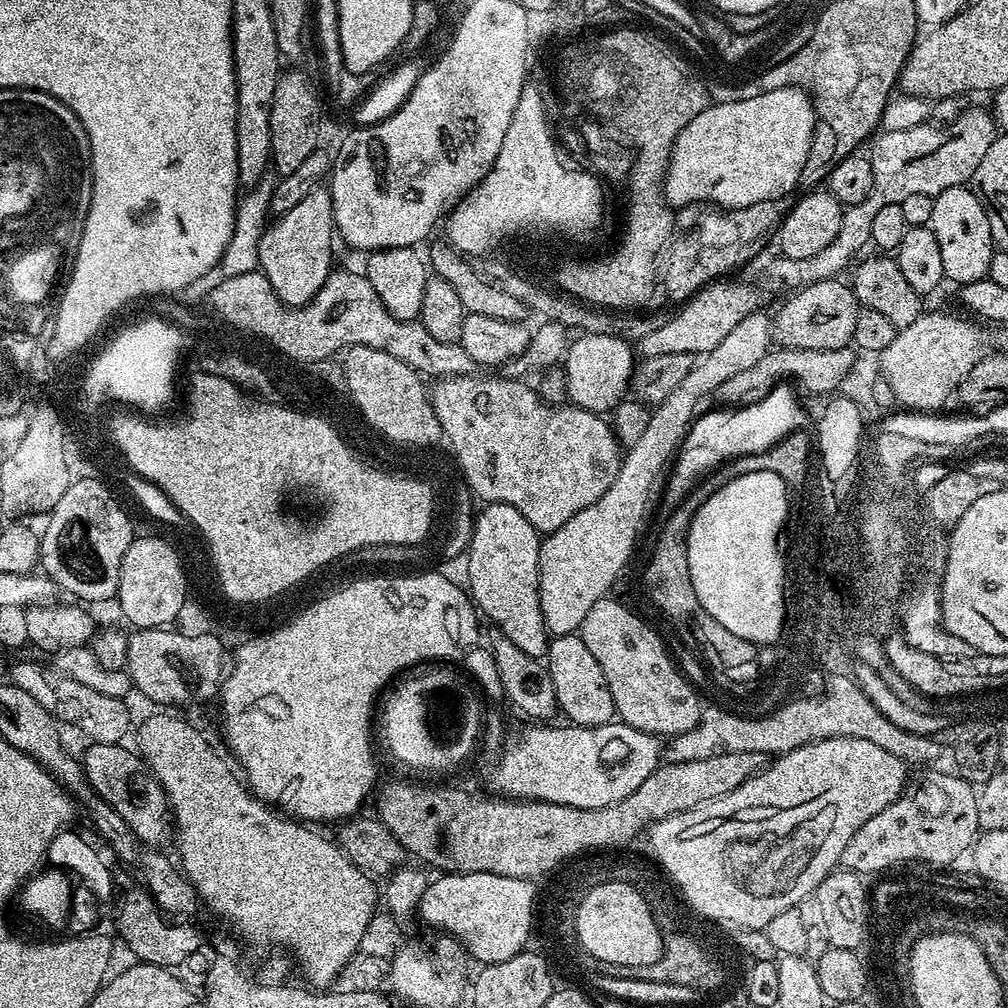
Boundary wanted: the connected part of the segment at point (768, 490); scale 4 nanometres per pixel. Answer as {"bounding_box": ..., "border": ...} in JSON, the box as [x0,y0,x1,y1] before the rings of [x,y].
{"bounding_box":[689,472,790,637],"border":[[[774,472],[742,474],[707,499],[689,528],[689,566],[694,594],[698,594],[698,602],[709,616],[739,635],[766,637],[773,633],[776,625],[777,578],[781,573],[778,538],[785,531],[790,516],[788,504],[790,508],[790,488],[784,484],[783,475]]]}

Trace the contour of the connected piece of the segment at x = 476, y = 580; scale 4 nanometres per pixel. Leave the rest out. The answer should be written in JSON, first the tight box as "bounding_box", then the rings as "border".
{"bounding_box":[466,504,550,658],"border":[[[488,504],[484,509],[479,509],[475,517],[475,528],[466,551],[468,558],[468,584],[467,591],[472,597],[472,603],[478,609],[481,617],[493,620],[497,624],[499,635],[510,638],[518,650],[537,658],[548,655],[548,641],[550,633],[546,622],[542,618],[540,605],[540,546],[541,533],[537,532],[514,506],[509,504]]]}

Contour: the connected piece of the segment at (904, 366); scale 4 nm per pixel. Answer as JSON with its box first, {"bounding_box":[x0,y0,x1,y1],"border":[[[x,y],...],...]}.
{"bounding_box":[877,312,982,410],"border":[[[925,312],[910,326],[901,328],[886,349],[877,355],[881,377],[896,396],[907,400],[914,410],[928,410],[933,406],[932,395],[939,388],[959,385],[977,362],[982,351],[976,345],[976,332],[970,323],[942,312]]]}

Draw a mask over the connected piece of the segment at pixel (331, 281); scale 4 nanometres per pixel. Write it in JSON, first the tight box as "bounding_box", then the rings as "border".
{"bounding_box":[206,268,473,378],"border":[[[339,268],[329,272],[318,294],[302,308],[290,308],[282,303],[276,297],[274,286],[270,286],[259,270],[224,276],[221,284],[214,285],[212,293],[207,294],[206,301],[230,326],[250,328],[252,333],[262,332],[267,341],[276,341],[282,354],[300,366],[331,361],[336,351],[339,353],[345,346],[361,344],[394,354],[394,358],[406,362],[424,378],[469,375],[473,363],[460,343],[438,342],[419,319],[394,318],[394,314],[382,306],[382,298],[374,294],[374,286],[370,286],[363,271],[347,272]]]}

